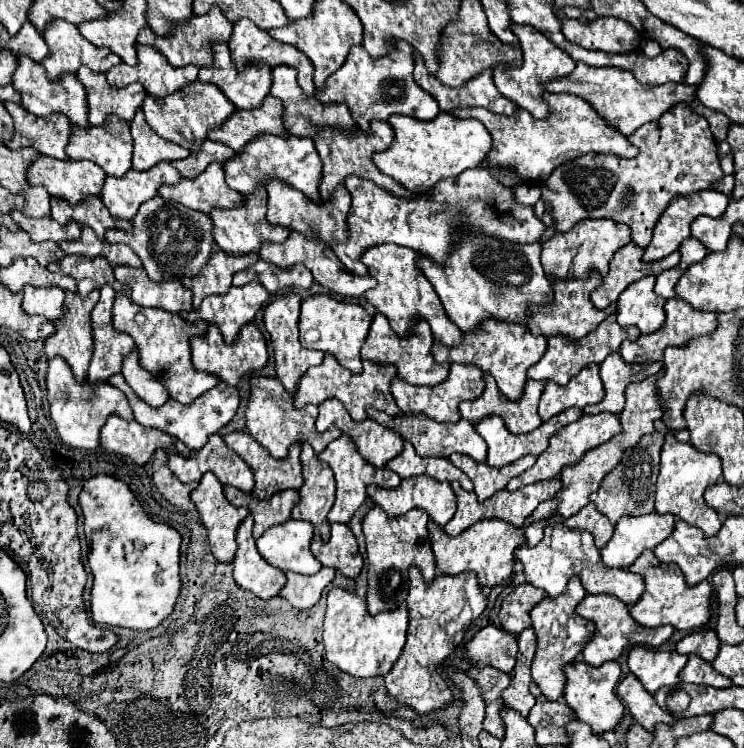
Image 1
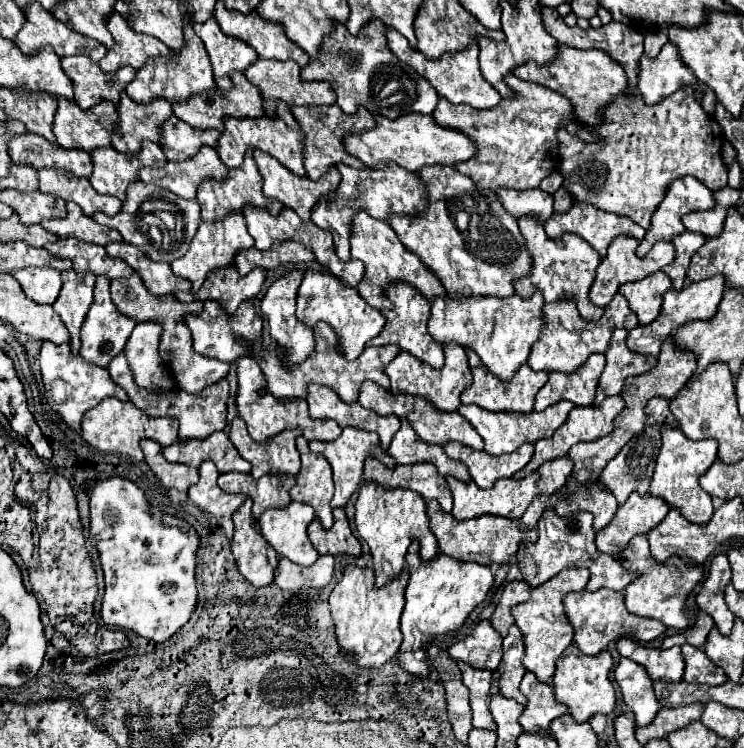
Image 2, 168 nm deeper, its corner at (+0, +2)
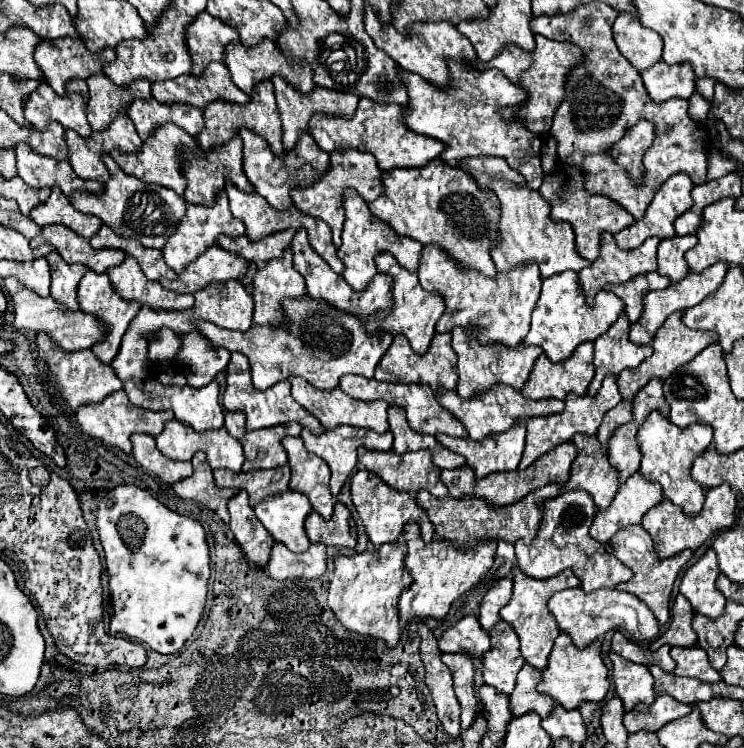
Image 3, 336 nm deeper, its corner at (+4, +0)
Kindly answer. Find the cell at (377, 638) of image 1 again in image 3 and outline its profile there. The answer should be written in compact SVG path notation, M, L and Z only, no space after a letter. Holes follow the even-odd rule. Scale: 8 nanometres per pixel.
M400 541L392 545L382 545L378 551L356 553L352 557L336 555L334 573L328 589L328 607L334 611L336 619L350 633L370 635L382 639L388 647L396 647L400 639L400 619L398 619L398 597L412 577L404 567L406 543Z

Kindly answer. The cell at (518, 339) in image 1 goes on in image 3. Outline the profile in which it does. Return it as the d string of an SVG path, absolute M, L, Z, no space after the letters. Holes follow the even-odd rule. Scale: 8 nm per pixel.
M426 249L422 251L422 273L420 285L428 293L438 293L444 299L446 313L438 321L438 333L450 333L454 327L464 327L472 339L480 345L504 345L518 347L530 329L530 313L538 301L540 293L540 273L538 265L526 265L526 269L516 269L514 273L498 273L496 279L482 277L480 273L462 273L450 257L442 255L442 249Z

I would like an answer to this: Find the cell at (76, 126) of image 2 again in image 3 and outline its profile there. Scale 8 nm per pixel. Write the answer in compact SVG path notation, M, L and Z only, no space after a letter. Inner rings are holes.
M42 81L40 87L30 93L30 101L26 101L26 119L34 121L38 131L46 131L50 121L58 121L66 129L76 131L80 137L90 137L92 127L86 119L86 107L86 81L70 81L70 85L66 85L66 97L56 95L54 89Z

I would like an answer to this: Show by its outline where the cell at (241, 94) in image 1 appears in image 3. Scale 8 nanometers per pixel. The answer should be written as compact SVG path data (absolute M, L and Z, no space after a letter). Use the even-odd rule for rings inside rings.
M206 11L200 13L186 29L186 43L192 53L192 75L202 77L212 61L224 61L226 47L238 41L240 37L230 25L214 19Z

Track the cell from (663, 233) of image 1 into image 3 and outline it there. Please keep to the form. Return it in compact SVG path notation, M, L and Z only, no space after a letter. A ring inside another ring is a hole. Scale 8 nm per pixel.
M676 173L676 175L672 175L666 183L662 183L662 187L656 191L652 203L648 205L646 215L644 215L640 221L636 221L630 229L626 229L626 231L614 235L618 247L628 251L628 249L640 247L640 245L644 243L644 239L648 239L648 237L660 237L660 239L670 239L670 237L674 237L674 235L676 235L676 233L674 233L674 221L694 205L692 187L694 187L694 183L690 181L690 177L688 177L686 173Z

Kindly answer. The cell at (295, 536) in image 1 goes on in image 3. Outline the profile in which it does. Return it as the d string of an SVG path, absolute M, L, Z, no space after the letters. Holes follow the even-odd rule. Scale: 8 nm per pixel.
M286 491L258 503L254 511L276 543L286 545L292 553L302 553L310 547L304 533L304 521L310 515L312 505L306 495Z

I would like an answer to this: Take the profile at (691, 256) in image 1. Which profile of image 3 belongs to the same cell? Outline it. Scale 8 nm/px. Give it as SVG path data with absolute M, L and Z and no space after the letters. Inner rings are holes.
M676 235L670 241L660 241L658 245L658 273L668 277L672 283L682 281L688 275L688 265L684 253L696 245L696 235Z

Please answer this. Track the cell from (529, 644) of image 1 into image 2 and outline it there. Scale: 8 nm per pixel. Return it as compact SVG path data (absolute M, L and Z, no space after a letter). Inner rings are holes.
M516 625L510 627L508 635L504 637L504 655L502 655L502 677L498 679L500 685L500 693L504 697L516 699L518 703L526 705L526 697L522 697L518 685L526 673L524 665L522 665L522 657L524 657L524 639L522 633Z

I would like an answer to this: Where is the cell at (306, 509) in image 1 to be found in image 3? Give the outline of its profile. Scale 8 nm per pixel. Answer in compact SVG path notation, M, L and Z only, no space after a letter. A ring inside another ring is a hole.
M286 437L282 441L288 453L288 465L292 469L290 489L304 493L312 509L318 511L326 521L332 517L334 509L334 497L330 497L328 481L330 481L330 469L328 465L314 453L308 453L302 445L300 437Z

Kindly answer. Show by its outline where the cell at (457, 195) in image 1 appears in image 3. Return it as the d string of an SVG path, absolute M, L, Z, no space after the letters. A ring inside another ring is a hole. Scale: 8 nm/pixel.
M350 149L346 153L332 153L330 155L330 173L326 173L326 177L322 177L322 181L318 181L318 185L312 185L310 189L306 189L306 193L294 193L294 205L302 213L322 219L332 227L336 247L340 247L340 243L342 243L340 241L340 231L342 231L342 223L344 223L342 203L344 203L346 189L354 189L366 203L378 199L384 193L382 169L378 167L376 157L372 157L370 153L358 153L354 149Z

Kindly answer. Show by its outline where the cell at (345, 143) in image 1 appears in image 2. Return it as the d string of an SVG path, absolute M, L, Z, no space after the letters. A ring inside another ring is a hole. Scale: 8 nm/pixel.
M314 105L314 107L290 107L296 123L300 125L300 131L304 135L304 169L308 173L310 179L320 179L326 169L330 165L336 163L346 163L350 167L358 167L358 169L366 169L358 159L350 157L344 147L342 147L342 139L348 131L360 131L360 129L368 129L374 125L374 119L370 115L370 111L366 111L362 107L362 111L358 111L358 115L346 115L338 105Z

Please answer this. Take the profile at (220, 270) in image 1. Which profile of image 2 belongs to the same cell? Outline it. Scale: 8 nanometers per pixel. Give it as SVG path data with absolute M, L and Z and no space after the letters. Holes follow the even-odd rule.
M230 215L230 219L222 219L222 223L200 223L200 227L198 227L186 255L182 255L182 259L176 259L170 265L172 265L174 275L188 279L192 283L192 291L198 291L198 287L204 283L206 275L212 269L232 265L234 255L240 249L250 249L250 247L254 247L254 239L246 231L244 215Z

